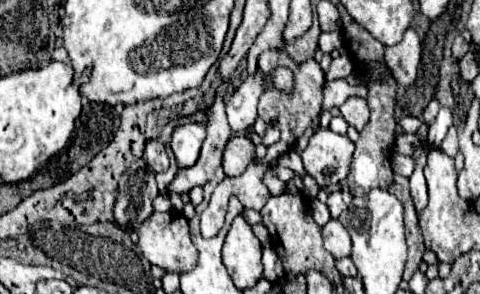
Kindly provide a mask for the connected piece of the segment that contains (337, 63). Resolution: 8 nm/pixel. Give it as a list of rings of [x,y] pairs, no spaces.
[[[341,55],[337,59],[333,59],[331,67],[327,69],[327,81],[333,81],[333,79],[345,79],[347,75],[353,73],[353,61],[347,57],[347,55]]]

